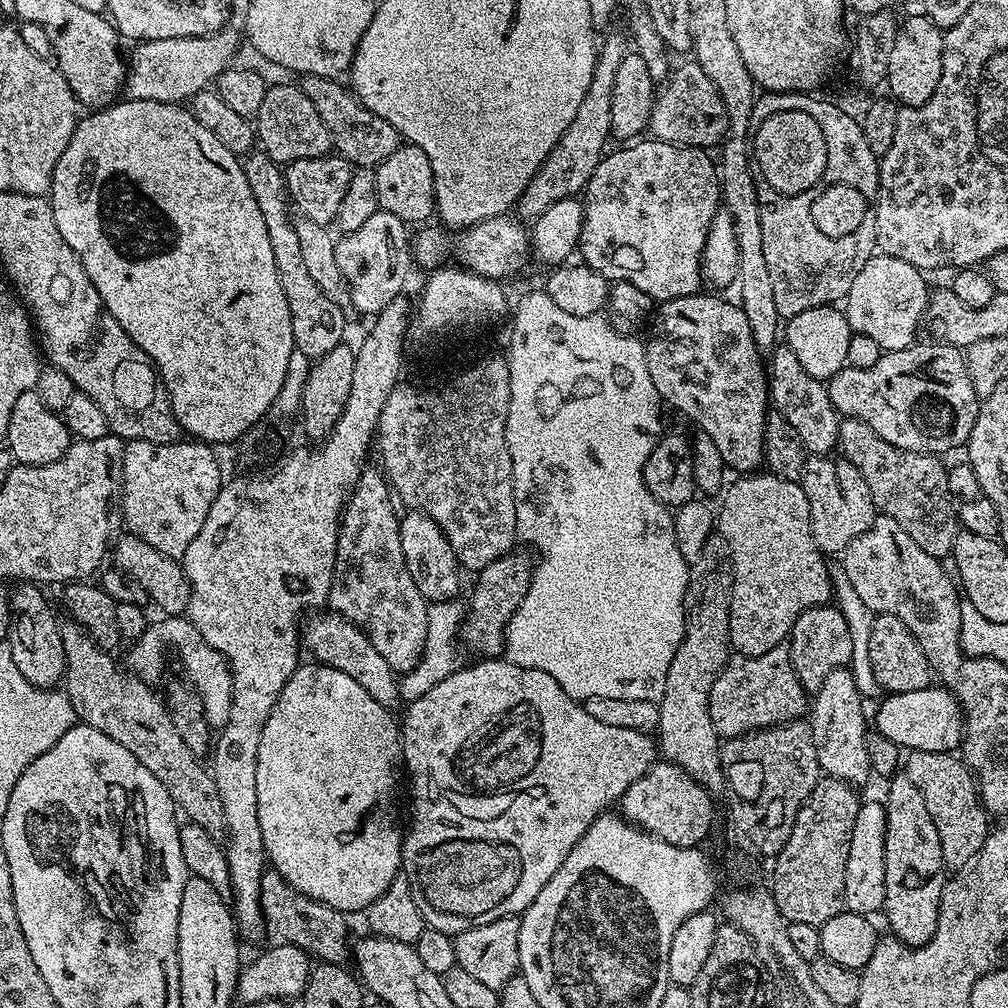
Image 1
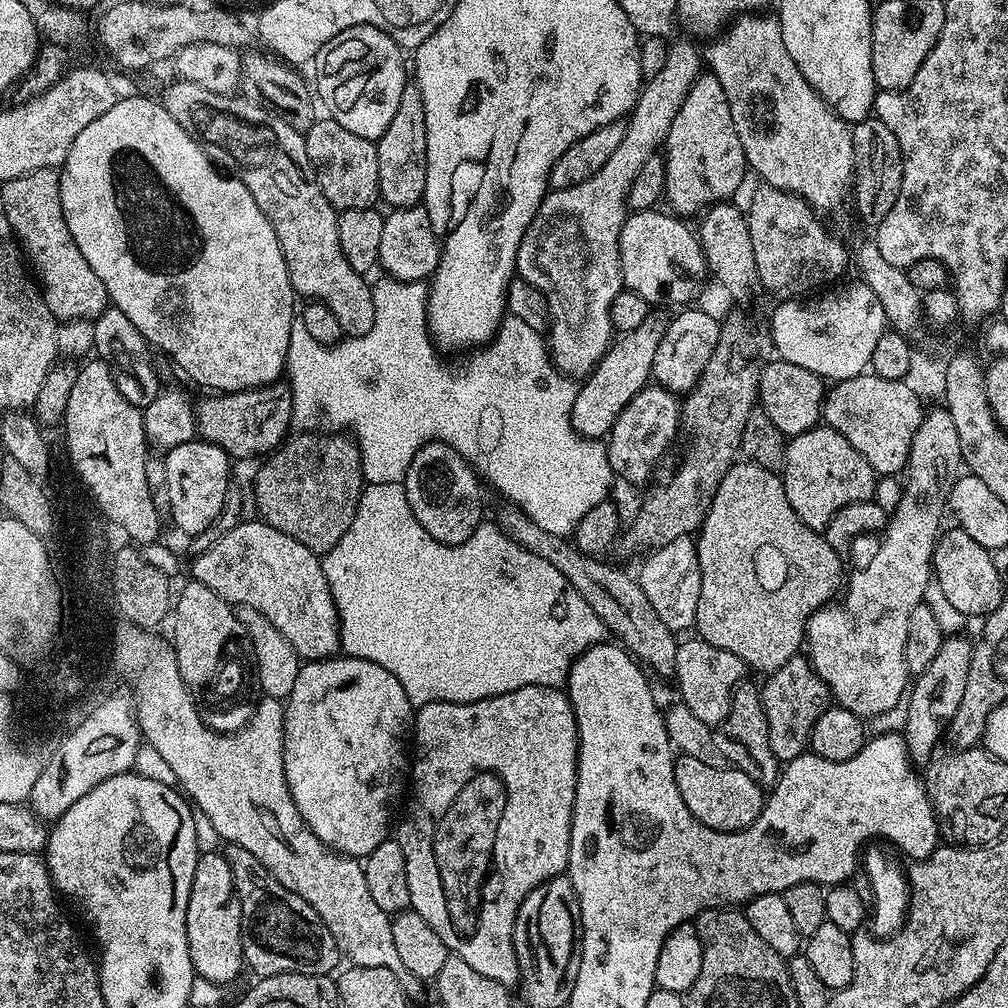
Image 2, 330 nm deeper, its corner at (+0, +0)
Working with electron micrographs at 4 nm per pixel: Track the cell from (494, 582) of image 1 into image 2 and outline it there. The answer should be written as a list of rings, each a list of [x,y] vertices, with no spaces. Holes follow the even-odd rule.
[[[736,311],[740,312],[732,312],[728,317],[723,317],[718,343],[714,345],[714,354],[710,354],[710,362],[706,362],[695,388],[683,397],[682,424],[686,432],[692,435],[692,441],[688,444],[688,453],[685,454],[680,469],[665,484],[653,483],[647,489],[649,492],[645,494],[644,501],[640,504],[640,513],[637,514],[636,521],[629,528],[627,525],[626,531],[619,537],[619,547],[624,547],[628,552],[640,552],[643,548],[655,550],[666,546],[674,538],[699,533],[700,523],[710,510],[716,487],[741,455],[742,430],[746,430],[746,418],[750,418],[750,414],[757,407],[760,375],[765,364],[773,359],[774,352],[769,329],[765,325],[763,328],[762,325],[755,324],[744,313],[747,311]]]

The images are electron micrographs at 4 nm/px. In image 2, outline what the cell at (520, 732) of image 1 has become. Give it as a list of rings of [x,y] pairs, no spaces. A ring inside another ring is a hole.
[[[522,686],[522,690],[514,690],[507,692],[501,696],[491,696],[485,700],[478,702],[470,702],[469,704],[455,704],[454,702],[442,702],[435,700],[429,704],[421,704],[414,712],[414,752],[420,757],[415,757],[414,763],[410,768],[411,779],[416,779],[416,785],[412,788],[412,805],[408,808],[408,817],[399,824],[395,829],[394,838],[402,846],[402,854],[406,854],[406,883],[410,885],[410,902],[412,903],[411,911],[422,914],[422,918],[426,918],[426,922],[430,922],[430,926],[434,926],[434,934],[438,934],[438,938],[442,938],[442,942],[446,942],[449,953],[451,955],[462,958],[462,962],[466,962],[473,970],[478,970],[478,974],[482,974],[486,978],[494,978],[498,982],[502,982],[502,986],[506,986],[510,990],[515,989],[520,983],[520,971],[518,970],[518,958],[514,950],[514,926],[516,925],[516,915],[522,906],[522,902],[528,897],[539,884],[546,882],[555,876],[563,876],[568,870],[568,851],[570,850],[570,830],[572,829],[572,807],[574,806],[574,794],[576,793],[576,763],[578,762],[578,750],[580,749],[580,735],[578,734],[578,726],[576,725],[576,715],[572,709],[572,703],[568,700],[567,691],[560,688],[547,688],[546,686]]]

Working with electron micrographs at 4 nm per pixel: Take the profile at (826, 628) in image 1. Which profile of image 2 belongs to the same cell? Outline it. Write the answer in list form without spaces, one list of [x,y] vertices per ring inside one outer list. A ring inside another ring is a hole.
[[[797,654],[777,672],[771,673],[760,688],[760,701],[766,714],[770,750],[777,760],[787,762],[809,751],[812,727],[830,706],[830,693],[822,678],[812,669],[807,655]]]

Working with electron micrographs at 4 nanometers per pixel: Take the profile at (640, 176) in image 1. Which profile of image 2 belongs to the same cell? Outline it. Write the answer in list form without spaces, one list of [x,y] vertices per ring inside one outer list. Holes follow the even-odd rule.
[[[701,71],[686,94],[686,102],[682,102],[682,110],[678,110],[674,126],[670,126],[670,134],[664,139],[662,155],[666,166],[666,204],[681,218],[695,217],[717,202],[731,201],[743,186],[744,172],[749,171],[748,159],[742,150],[742,138],[734,130],[726,90],[722,90],[722,82],[712,71]]]

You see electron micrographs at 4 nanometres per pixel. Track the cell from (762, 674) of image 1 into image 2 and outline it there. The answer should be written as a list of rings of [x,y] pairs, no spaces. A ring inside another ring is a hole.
[[[699,638],[683,641],[677,650],[674,684],[682,703],[694,712],[695,717],[715,726],[721,724],[730,710],[732,692],[745,679],[746,665],[738,654],[730,654],[730,650],[718,650],[718,646],[710,646],[710,642]]]

